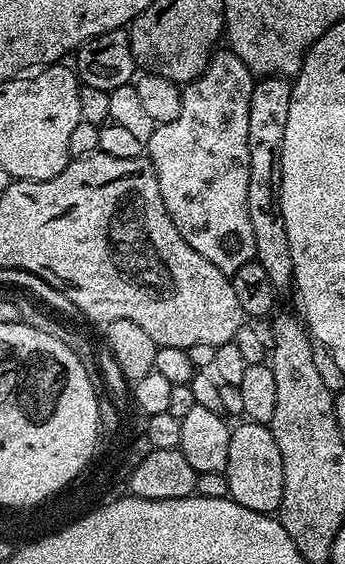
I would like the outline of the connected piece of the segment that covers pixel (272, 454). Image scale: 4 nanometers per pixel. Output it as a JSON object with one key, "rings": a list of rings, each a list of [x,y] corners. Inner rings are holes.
{"rings":[[[246,420],[244,424],[232,426],[231,447],[227,447],[227,467],[224,475],[227,479],[229,497],[251,511],[276,514],[283,499],[283,455],[279,455],[279,443],[275,443],[275,435],[269,425],[260,425],[251,420]]]}

